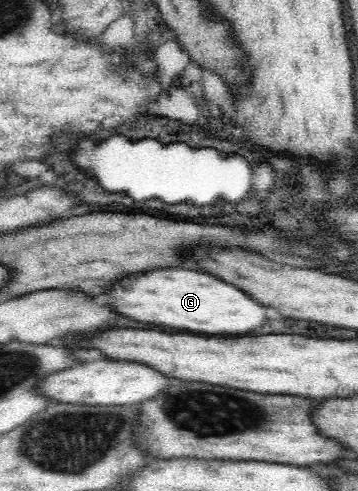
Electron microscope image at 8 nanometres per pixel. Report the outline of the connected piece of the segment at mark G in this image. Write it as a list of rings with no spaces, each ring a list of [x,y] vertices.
[[[187,268],[153,270],[141,276],[125,278],[113,288],[111,304],[125,316],[139,322],[153,322],[203,334],[247,334],[263,328],[269,320],[265,306],[245,294],[245,290],[213,274]]]

